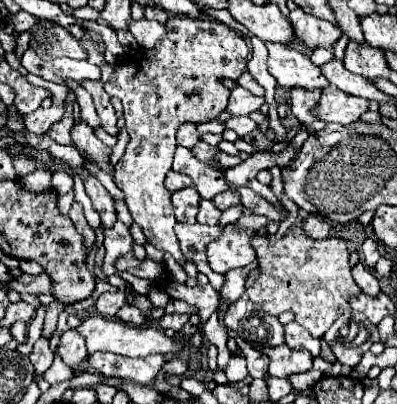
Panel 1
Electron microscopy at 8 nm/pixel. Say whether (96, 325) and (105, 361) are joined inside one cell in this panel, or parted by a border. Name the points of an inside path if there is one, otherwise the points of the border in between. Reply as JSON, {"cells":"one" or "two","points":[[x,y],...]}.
{"cells":"two","points":[[88,355],[95,354],[95,352],[112,352],[115,354],[120,354],[131,358],[147,357],[150,355],[157,354],[162,354],[165,357]]}

